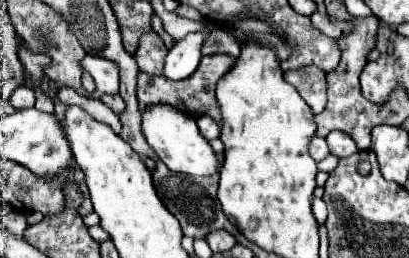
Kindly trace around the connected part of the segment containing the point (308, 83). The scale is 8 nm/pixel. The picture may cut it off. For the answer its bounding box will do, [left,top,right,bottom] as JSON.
[285,67,327,113]

